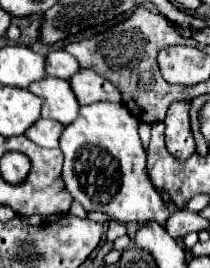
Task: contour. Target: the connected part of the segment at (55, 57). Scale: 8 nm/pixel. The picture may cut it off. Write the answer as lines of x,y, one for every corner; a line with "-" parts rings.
63,49
51,51
45,57
45,71
53,77
61,77
61,79
69,79
75,71
79,69
79,63

